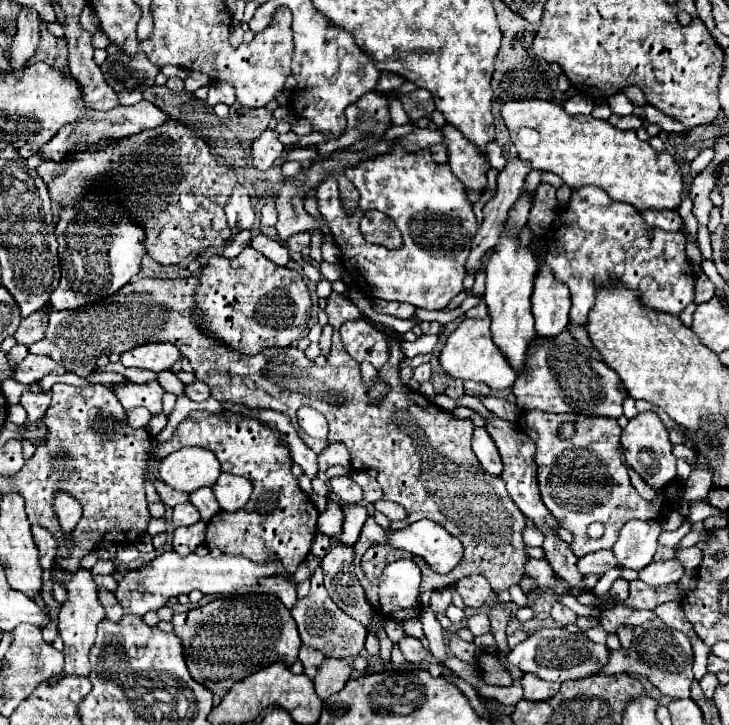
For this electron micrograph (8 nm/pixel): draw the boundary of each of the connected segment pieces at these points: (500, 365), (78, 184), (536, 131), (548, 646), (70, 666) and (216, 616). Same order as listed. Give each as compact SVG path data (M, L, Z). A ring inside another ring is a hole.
M490 317L484 319L464 319L458 329L448 337L442 355L440 365L444 371L456 379L472 379L478 383L486 383L492 391L502 391L514 385L516 371L510 367L506 357L502 357L500 349L494 345L490 335Z
M166 121L156 129L112 141L100 151L78 153L68 161L44 161L38 175L48 185L54 205L74 205L86 189L114 185L114 195L144 225L146 249L162 265L178 265L190 253L222 247L230 239L224 205L236 183L234 167L224 155L212 155L210 145L180 121Z
M544 99L508 101L500 113L518 157L528 161L532 169L556 173L570 189L594 185L604 189L614 201L628 203L638 211L676 209L682 201L684 179L680 167L670 153L656 153L634 131L612 129L606 121L598 121L592 115L568 115L562 105ZM524 131L532 133L530 141L524 141Z
M552 627L552 629L540 629L534 635L530 635L526 641L516 645L508 655L498 653L502 665L512 663L524 673L534 673L536 677L544 681L578 681L586 677L598 675L606 663L608 663L608 645L594 643L586 637L586 633L570 633L566 627Z
M78 569L68 583L62 581L62 575L52 575L52 579L58 579L60 585L66 589L66 601L62 603L60 609L60 623L58 623L58 631L60 637L64 641L64 657L66 657L66 665L64 665L64 673L66 675L88 675L90 671L90 661L88 661L88 653L90 647L96 639L96 625L106 617L104 607L98 601L98 593L96 593L96 583L92 581L90 571L86 569Z
M264 595L220 597L198 609L174 615L172 625L174 625L174 635L182 641L186 667L188 667L192 679L220 697L224 697L236 681L242 681L244 677L256 673L258 669L272 665L272 661L284 661L290 667L298 659L298 649L302 645L298 629L296 629L296 621L292 619L292 615L284 607L284 603L278 599L264 601Z

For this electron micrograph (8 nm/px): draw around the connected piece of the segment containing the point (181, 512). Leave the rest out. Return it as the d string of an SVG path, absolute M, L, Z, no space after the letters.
M182 503L182 505L176 505L174 507L174 513L172 513L174 527L190 527L198 519L200 519L200 515L196 513L196 509L192 509L192 505Z

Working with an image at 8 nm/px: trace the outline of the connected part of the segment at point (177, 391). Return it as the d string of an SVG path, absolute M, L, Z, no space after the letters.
M160 371L160 373L158 373L158 383L160 383L166 391L170 391L170 393L174 393L174 395L184 395L184 383L180 383L178 377L176 377L172 371Z

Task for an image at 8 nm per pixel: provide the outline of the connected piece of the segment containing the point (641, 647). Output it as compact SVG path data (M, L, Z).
M656 617L640 627L634 627L634 639L628 649L620 647L618 651L610 651L610 663L608 669L604 669L604 675L616 675L616 673L642 675L650 679L650 683L658 687L660 693L672 699L684 699L690 697L690 685L694 681L692 657L694 653L690 639L682 631L670 629L662 619Z

